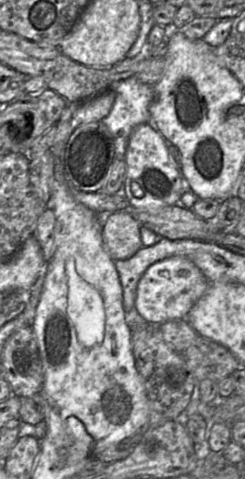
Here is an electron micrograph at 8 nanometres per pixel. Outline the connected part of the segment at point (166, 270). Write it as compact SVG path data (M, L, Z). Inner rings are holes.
M173 256L152 264L137 285L135 310L151 325L186 319L192 306L204 295L210 282L187 257Z

